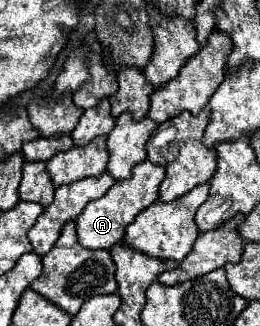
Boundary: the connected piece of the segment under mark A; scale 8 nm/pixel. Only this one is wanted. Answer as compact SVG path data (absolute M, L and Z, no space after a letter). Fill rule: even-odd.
M145 160L133 168L133 176L129 180L115 182L103 198L89 202L85 206L87 210L83 210L75 220L79 244L89 250L97 250L97 248L109 250L119 240L123 240L125 228L135 220L135 216L159 198L157 192L159 192L159 184L163 182L163 176L165 176L165 170L161 166L155 166L149 160Z

